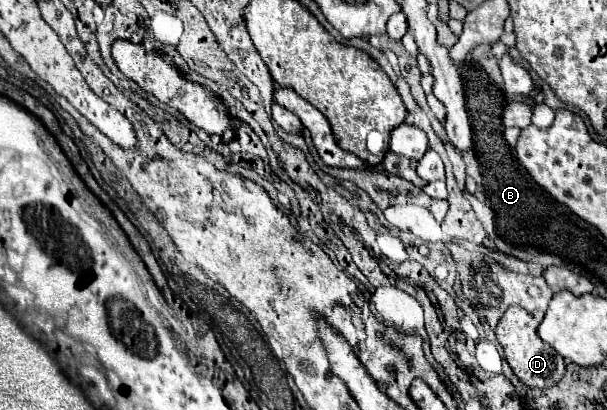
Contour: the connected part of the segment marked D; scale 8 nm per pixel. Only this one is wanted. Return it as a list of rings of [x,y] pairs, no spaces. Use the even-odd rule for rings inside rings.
[[[508,307],[496,325],[496,339],[502,345],[506,361],[512,367],[514,375],[520,381],[524,381],[528,387],[546,389],[562,379],[566,367],[564,367],[564,359],[548,343],[540,341],[536,329],[538,329],[538,321],[528,311],[524,311],[522,307]]]

